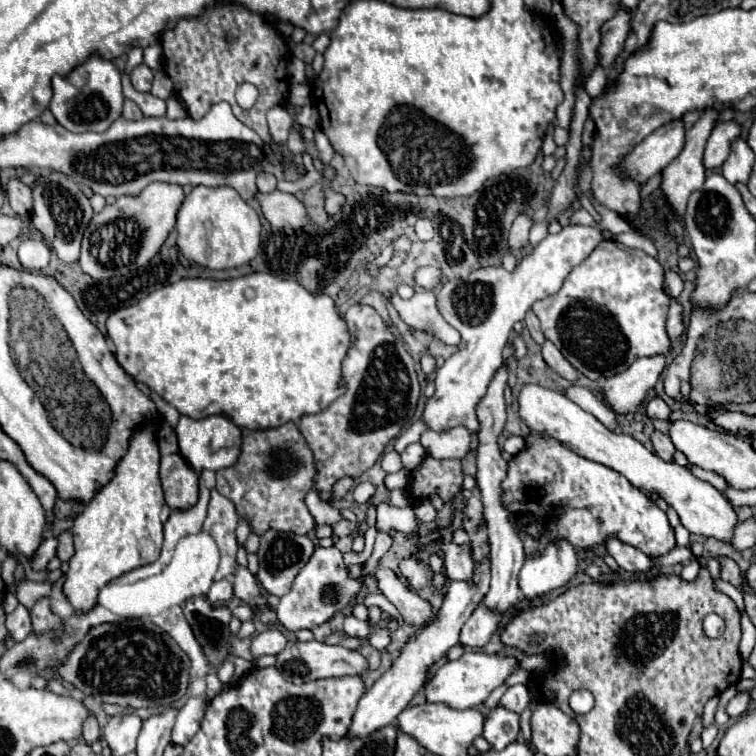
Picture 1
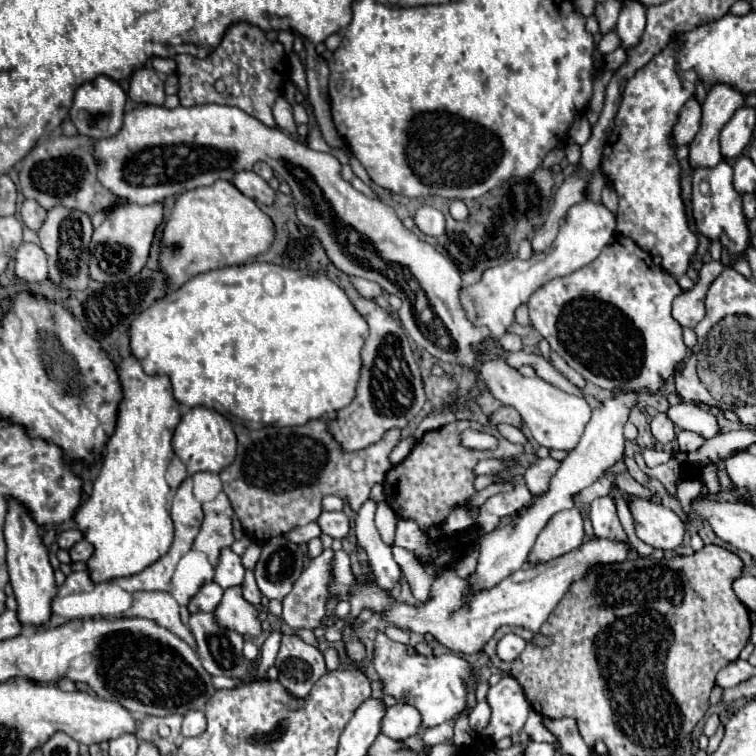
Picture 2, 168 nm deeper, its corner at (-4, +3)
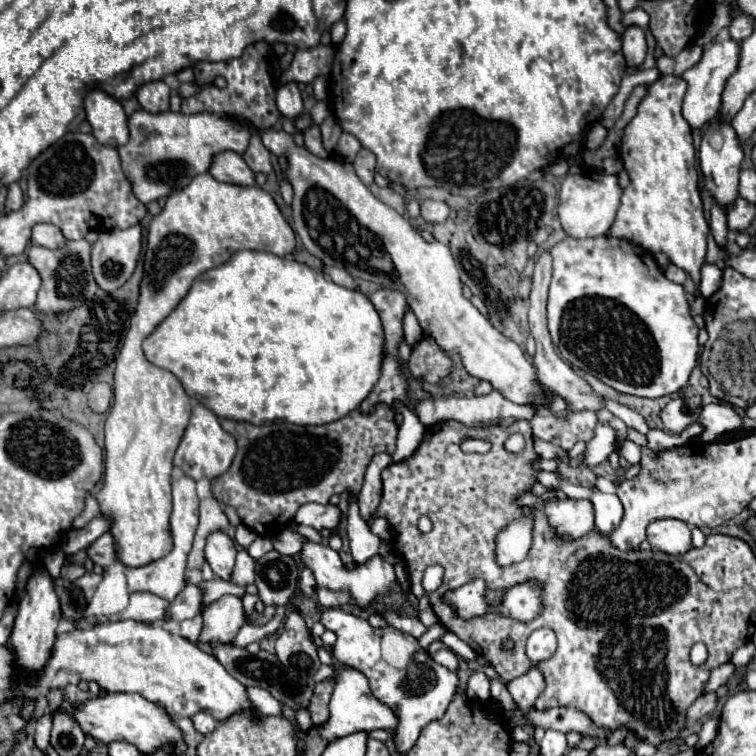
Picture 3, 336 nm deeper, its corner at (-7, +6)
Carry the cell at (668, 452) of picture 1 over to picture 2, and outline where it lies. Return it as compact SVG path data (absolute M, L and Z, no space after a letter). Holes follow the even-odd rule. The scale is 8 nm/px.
M657 414L651 420L651 432L661 444L669 444L675 438L675 424L667 418L667 414Z

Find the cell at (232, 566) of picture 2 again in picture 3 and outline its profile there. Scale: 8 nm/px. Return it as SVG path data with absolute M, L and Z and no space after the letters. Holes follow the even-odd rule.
M216 531L214 535L210 535L210 539L206 543L206 561L220 579L230 581L234 561L236 561L234 541L222 531Z

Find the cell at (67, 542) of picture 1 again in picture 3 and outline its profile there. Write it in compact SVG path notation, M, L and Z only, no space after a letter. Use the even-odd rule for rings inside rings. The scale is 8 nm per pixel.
M104 533L102 537L98 537L92 545L86 547L86 553L88 553L88 557L90 557L96 565L108 567L110 563L114 563L114 561L116 561L116 551L114 551L112 535L110 535L110 533Z

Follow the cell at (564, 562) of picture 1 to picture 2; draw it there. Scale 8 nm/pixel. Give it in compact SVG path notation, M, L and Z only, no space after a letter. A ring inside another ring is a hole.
M579 508L557 512L547 522L547 526L541 530L541 534L529 554L529 564L547 562L547 560L567 554L569 550L583 544L583 536L585 536L583 516L581 516Z

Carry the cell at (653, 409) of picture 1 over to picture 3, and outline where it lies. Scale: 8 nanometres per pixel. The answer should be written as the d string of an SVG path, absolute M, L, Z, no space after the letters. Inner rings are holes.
M716 403L716 405L702 405L698 423L704 427L702 443L712 443L724 433L738 431L742 427L742 419L732 405Z

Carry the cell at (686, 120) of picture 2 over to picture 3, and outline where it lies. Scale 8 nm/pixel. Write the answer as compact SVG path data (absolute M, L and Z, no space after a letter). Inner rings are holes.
M716 39L710 47L704 49L700 63L682 73L682 79L686 79L686 83L688 83L688 91L686 91L686 97L684 97L684 103L682 103L682 115L690 123L692 129L702 127L704 123L712 121L718 115L720 95L722 95L722 89L726 85L726 79L736 71L738 53L740 53L740 47L738 47L736 41Z

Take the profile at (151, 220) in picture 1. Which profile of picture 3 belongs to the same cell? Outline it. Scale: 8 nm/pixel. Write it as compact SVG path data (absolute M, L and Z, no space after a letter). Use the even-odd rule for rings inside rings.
M142 223L132 225L128 229L114 227L114 229L100 233L98 241L92 245L92 273L94 273L94 279L100 289L112 293L130 279L130 275L134 273L136 263L140 259L140 251L142 251L140 245L142 245Z

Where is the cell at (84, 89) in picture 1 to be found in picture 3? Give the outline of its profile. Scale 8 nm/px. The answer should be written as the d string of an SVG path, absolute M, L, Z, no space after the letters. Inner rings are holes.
M92 89L84 99L86 119L92 125L94 137L108 147L120 147L128 139L126 113L118 99L106 95L102 89Z

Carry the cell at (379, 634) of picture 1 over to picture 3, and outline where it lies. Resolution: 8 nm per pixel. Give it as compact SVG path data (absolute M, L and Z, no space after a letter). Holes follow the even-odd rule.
M324 609L320 615L320 621L326 629L332 629L338 637L336 645L332 647L332 655L352 667L362 671L368 681L370 681L370 689L374 693L374 697L382 703L386 703L388 707L394 709L394 713L400 717L394 741L400 753L408 753L412 749L412 745L416 743L416 739L420 737L420 731L436 719L442 719L448 705L452 703L452 699L458 693L458 675L448 671L446 667L438 665L424 649L418 649L412 655L412 665L410 667L394 667L390 663L386 663L380 655L380 639L382 639L382 629L374 629L366 619L356 617L352 613L346 613L344 609Z

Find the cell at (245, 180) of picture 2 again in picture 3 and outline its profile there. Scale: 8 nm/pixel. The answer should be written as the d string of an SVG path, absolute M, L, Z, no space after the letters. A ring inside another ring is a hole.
M224 151L214 159L214 167L210 167L210 175L218 181L252 187L256 185L256 173L246 165L246 161L240 155L234 155L234 151Z

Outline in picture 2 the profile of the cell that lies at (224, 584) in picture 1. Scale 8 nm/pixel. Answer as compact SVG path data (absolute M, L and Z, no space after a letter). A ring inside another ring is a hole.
M207 582L199 588L199 594L195 594L195 598L191 598L187 610L189 610L189 614L213 612L217 608L217 604L221 602L221 596L223 596L223 588L215 582Z

